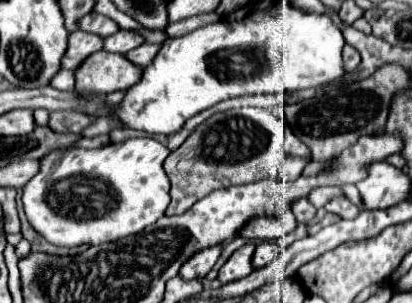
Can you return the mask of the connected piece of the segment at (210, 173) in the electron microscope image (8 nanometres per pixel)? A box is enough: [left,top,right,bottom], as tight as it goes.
[164,107,286,215]

